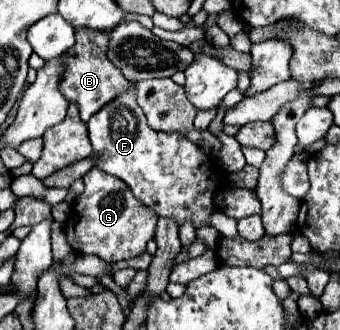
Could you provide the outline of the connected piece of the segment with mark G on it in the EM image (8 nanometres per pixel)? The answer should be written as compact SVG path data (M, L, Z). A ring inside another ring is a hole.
M91 168L85 176L85 192L71 206L71 216L65 224L67 242L77 254L93 254L109 264L141 256L149 240L155 238L157 218L131 194L129 186L105 172Z

